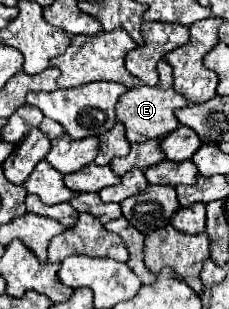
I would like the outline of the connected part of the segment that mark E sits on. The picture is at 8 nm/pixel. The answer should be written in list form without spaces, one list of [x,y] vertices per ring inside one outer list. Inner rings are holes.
[[[166,60],[158,62],[158,86],[136,86],[128,90],[116,104],[116,118],[126,126],[126,138],[128,142],[140,142],[140,140],[160,140],[174,128],[178,128],[178,120],[174,116],[176,108],[182,108],[188,104],[188,100],[174,92],[172,88],[172,68]]]

